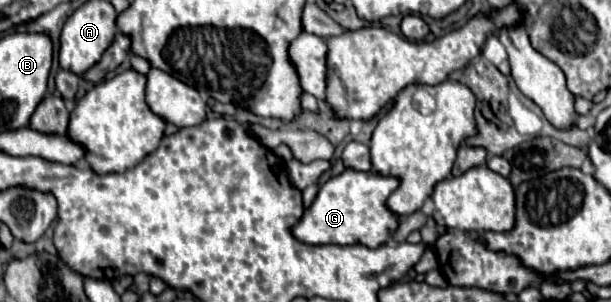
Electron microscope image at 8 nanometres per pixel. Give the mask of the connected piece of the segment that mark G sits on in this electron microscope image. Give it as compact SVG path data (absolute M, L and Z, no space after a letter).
M345 170L343 174L327 180L325 184L321 184L321 190L315 198L315 202L311 204L309 210L305 210L303 218L295 224L293 228L293 236L305 244L339 244L339 246L347 246L347 244L363 244L369 248L377 248L381 244L385 244L389 240L389 232L395 232L399 228L399 216L395 212L389 210L387 206L387 198L391 196L391 192L399 186L399 178L395 176L381 176L375 170L369 172L357 172L357 170Z

